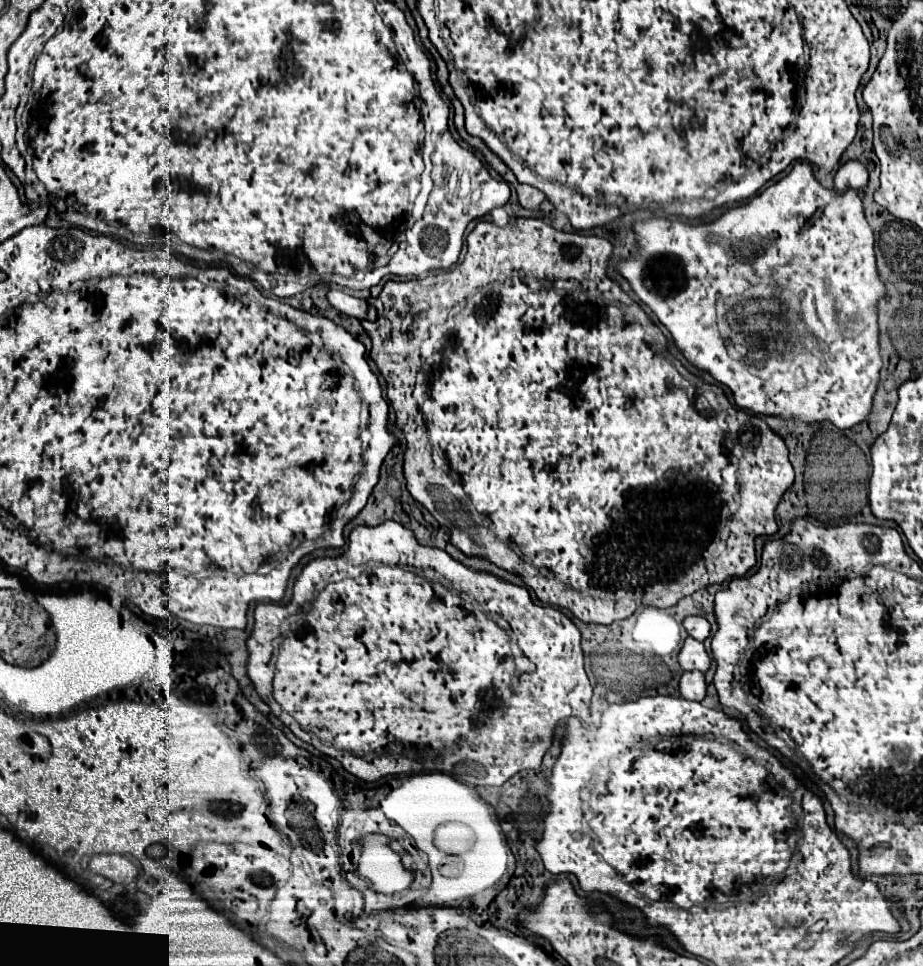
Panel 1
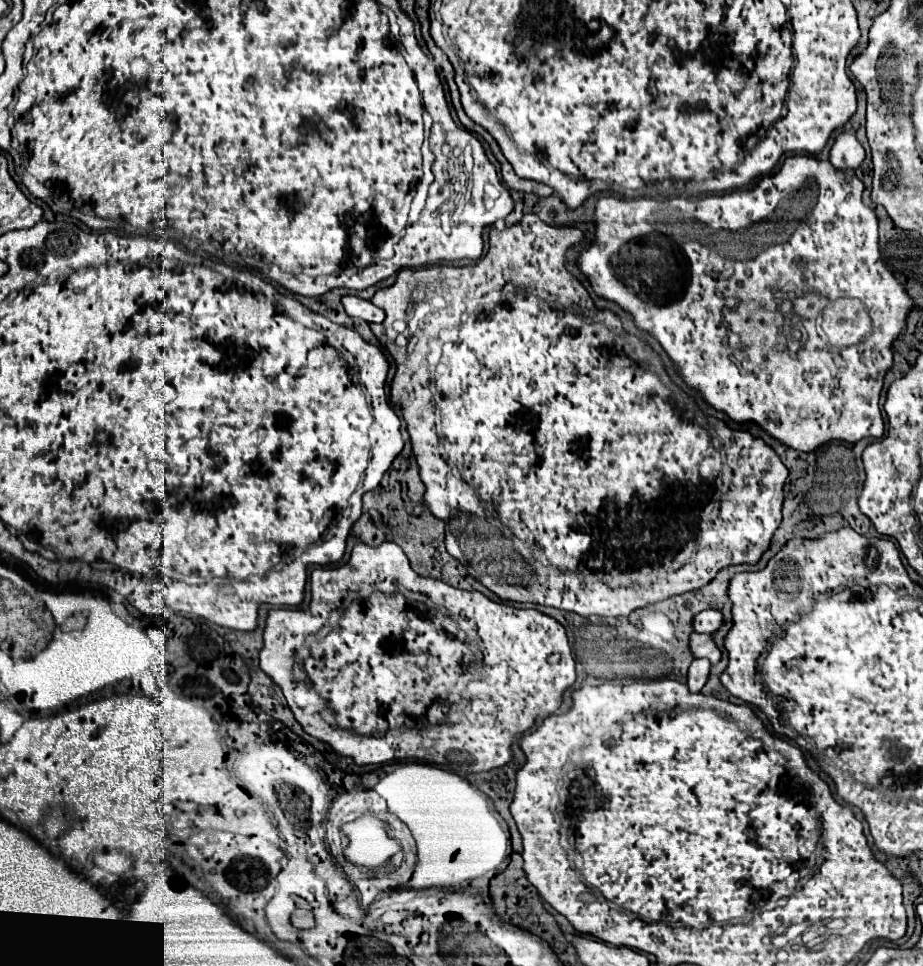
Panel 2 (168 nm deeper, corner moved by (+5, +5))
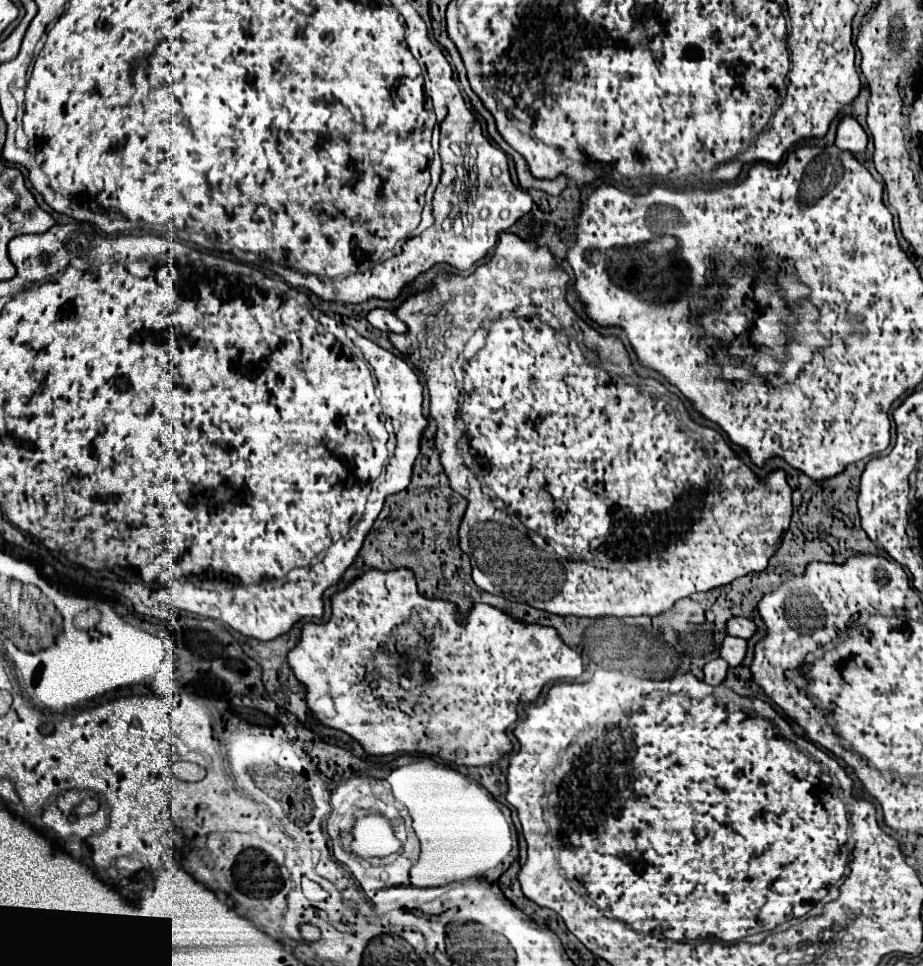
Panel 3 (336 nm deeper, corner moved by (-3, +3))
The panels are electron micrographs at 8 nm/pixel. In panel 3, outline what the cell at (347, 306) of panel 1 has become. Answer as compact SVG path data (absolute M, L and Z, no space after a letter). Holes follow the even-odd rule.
M376 308L372 310L368 316L368 322L378 328L378 330L384 330L384 332L398 332L398 334L404 334L408 332L408 326L390 310L382 310L382 308Z

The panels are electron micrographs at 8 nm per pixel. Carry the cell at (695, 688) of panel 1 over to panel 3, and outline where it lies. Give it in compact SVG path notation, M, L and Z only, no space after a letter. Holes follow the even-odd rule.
M716 658L716 660L712 660L712 662L706 664L706 668L704 668L704 674L706 674L704 676L704 682L712 684L712 686L718 686L718 684L724 682L728 670L730 670L728 662L722 660L722 658Z

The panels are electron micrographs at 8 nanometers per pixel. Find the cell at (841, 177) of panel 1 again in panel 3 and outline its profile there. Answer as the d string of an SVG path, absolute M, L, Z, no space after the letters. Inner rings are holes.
M852 116L842 118L838 124L838 132L836 132L836 146L840 150L848 150L856 154L856 152L864 152L866 144L868 144L868 136L858 124L858 120Z

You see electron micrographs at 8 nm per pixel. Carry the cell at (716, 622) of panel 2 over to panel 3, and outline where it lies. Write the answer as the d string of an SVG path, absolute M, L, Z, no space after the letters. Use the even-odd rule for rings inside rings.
M730 618L726 628L728 628L728 634L744 640L750 640L756 634L756 624L750 618Z

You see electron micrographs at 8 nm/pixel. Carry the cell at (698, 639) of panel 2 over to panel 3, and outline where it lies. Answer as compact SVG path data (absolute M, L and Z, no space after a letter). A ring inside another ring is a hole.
M726 636L726 640L720 646L720 656L724 660L728 660L730 666L740 666L744 656L746 656L746 648L748 648L746 640L734 638L734 636Z

